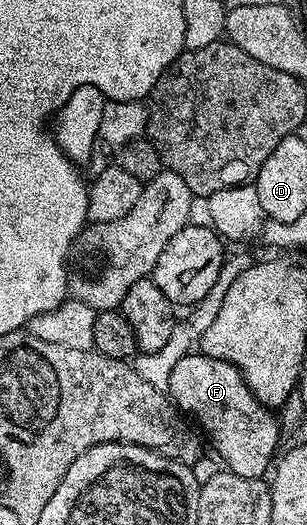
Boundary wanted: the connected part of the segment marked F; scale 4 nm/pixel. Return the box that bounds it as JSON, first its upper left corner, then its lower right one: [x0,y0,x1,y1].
[166,351,281,478]

